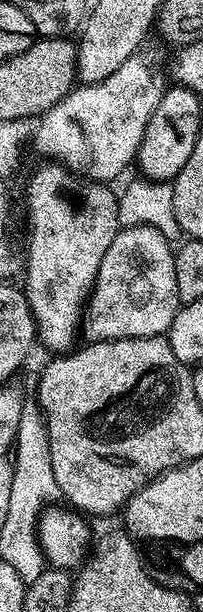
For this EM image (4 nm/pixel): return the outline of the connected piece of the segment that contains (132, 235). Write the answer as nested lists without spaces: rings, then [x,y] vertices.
[[[124,226],[113,236],[113,244],[109,244],[105,256],[101,256],[101,268],[95,277],[95,285],[91,288],[91,297],[87,300],[81,323],[81,334],[87,342],[108,342],[109,340],[117,340],[118,338],[163,336],[166,335],[167,329],[173,324],[173,316],[177,316],[180,305],[179,293],[177,292],[177,272],[175,271],[175,250],[172,243],[167,242],[165,236],[161,236],[161,232],[157,232],[157,228],[153,228],[152,226]]]

